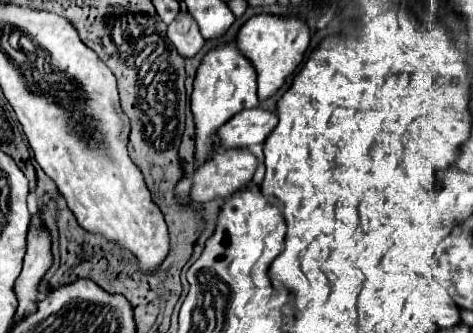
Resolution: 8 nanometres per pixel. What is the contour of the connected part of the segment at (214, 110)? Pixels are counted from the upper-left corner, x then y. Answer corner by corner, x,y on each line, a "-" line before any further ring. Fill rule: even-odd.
237,40
223,42
215,48
211,48
197,70
197,78
193,84
193,94
191,94
191,112
195,116
195,150
203,158
207,152
215,150
213,146
213,130
217,126
225,124
233,114
245,110
245,108
255,108
257,106
257,72
253,62
241,54

